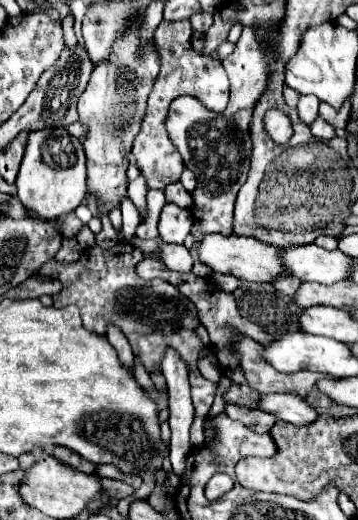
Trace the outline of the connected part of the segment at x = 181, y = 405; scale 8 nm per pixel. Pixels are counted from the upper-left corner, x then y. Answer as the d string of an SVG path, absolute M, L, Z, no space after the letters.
M169 349L163 359L163 375L169 387L169 425L171 425L171 465L179 475L183 461L191 451L189 429L193 425L193 403L189 391L189 371L179 355Z

